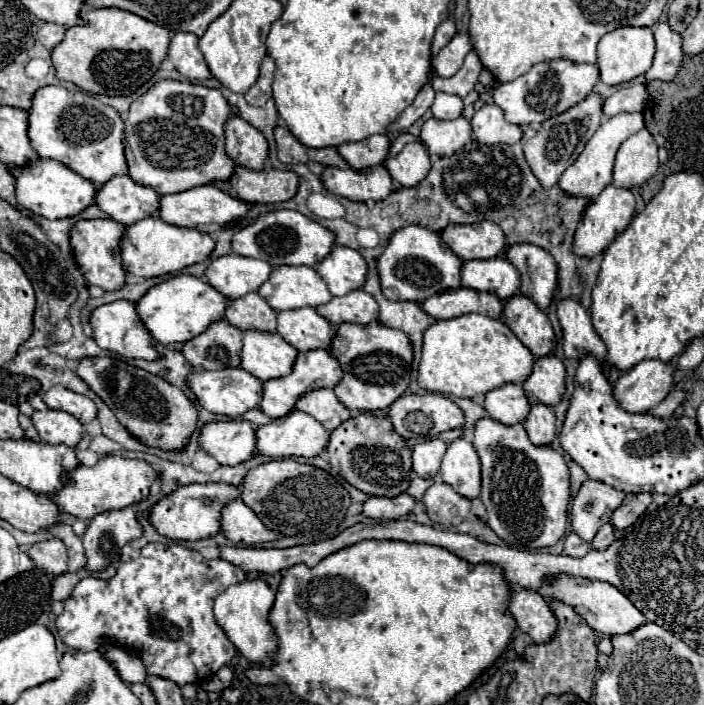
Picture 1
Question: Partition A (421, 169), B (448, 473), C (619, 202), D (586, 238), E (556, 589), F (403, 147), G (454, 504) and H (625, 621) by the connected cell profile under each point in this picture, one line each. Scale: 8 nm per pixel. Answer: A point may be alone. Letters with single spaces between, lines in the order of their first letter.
A F
B
C D
E H
G

